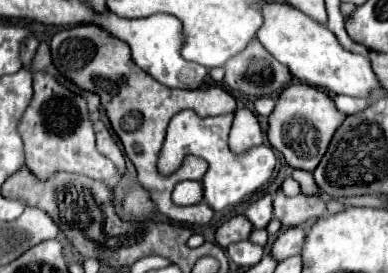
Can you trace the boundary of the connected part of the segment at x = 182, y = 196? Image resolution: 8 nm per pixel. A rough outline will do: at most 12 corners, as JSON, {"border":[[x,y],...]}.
{"border":[[179,181],[171,193],[177,205],[199,203],[199,181]]}

